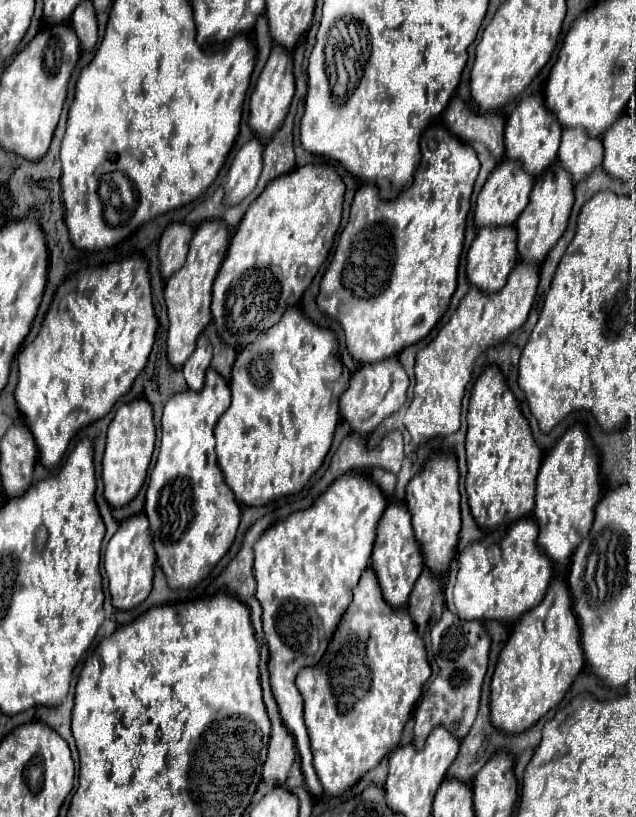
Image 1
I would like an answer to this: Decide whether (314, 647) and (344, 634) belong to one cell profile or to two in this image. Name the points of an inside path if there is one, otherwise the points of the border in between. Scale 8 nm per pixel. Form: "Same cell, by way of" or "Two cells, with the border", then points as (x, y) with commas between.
Two cells, with the border (303, 701), (300, 691), (296, 686), (297, 675), (306, 666), (317, 664), (325, 654), (341, 617), (353, 600), (354, 590), (359, 582)

